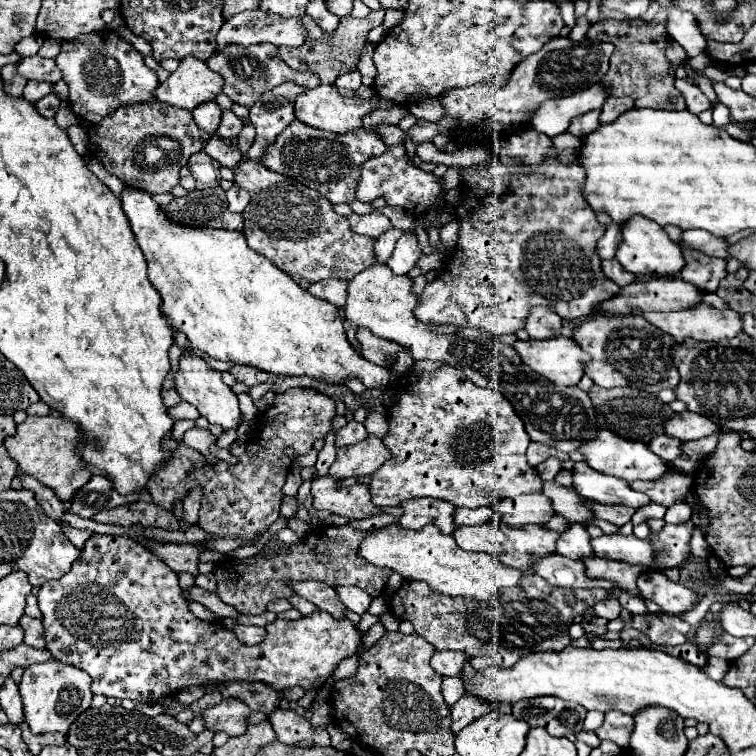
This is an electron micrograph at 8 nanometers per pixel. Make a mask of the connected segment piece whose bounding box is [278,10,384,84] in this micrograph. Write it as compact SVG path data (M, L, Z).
M384 10L370 12L366 18L344 16L344 18L340 18L340 24L338 24L338 28L334 32L322 32L322 28L308 14L300 16L300 20L302 20L302 26L306 30L304 44L302 46L280 46L278 54L294 70L310 70L310 72L320 76L322 84L334 84L334 80L340 74L356 70L356 64L360 60L360 50L368 42L368 32L382 24Z

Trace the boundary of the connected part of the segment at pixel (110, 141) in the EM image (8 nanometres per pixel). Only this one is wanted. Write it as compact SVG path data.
M152 100L148 104L118 108L100 124L90 126L88 154L98 158L102 166L126 186L148 194L162 194L180 182L180 168L188 164L192 154L202 152L208 140L210 134L196 126L192 112Z

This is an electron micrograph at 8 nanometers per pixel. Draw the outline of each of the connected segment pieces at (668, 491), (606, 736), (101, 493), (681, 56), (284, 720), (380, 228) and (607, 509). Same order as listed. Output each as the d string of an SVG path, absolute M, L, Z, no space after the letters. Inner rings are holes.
M668 470L668 476L662 476L656 482L632 482L632 490L644 492L654 503L670 507L684 500L686 492L692 488L692 478L688 474L680 474L676 470Z
M608 712L604 724L596 730L600 740L612 740L620 748L628 748L628 740L634 728L634 718L624 712Z
M92 476L88 480L88 484L84 484L80 490L76 490L72 500L68 502L66 512L78 514L82 518L92 518L100 510L116 508L116 506L126 504L126 502L136 502L140 498L142 498L140 494L122 496L122 494L114 492L112 482L106 476Z
M672 42L672 46L668 48L666 56L668 56L668 60L670 60L670 64L672 64L672 66L680 66L680 64L684 64L684 62L688 60L688 56L686 56L684 48L682 48L680 44L676 44L676 42Z
M274 708L268 714L268 720L272 722L272 728L278 736L280 742L284 744L296 744L300 740L312 740L316 746L328 746L330 744L330 736L324 728L312 730L310 722L296 714L296 710L282 710L282 708Z
M378 212L376 214L364 214L364 216L352 214L348 220L350 220L350 226L356 234L362 234L362 236L368 236L374 240L378 240L384 232L388 232L392 228L390 220Z
M584 500L584 506L598 518L602 520L608 520L616 526L622 526L626 522L630 522L634 510L628 508L628 506L620 506L620 504L600 504L600 502L594 502L594 500Z

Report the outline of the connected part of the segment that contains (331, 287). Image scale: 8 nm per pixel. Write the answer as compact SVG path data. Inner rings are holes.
M328 278L322 282L314 282L308 286L308 292L316 298L322 298L330 304L334 304L336 308L344 308L346 304L346 288L348 282L346 280L338 280L338 278Z

